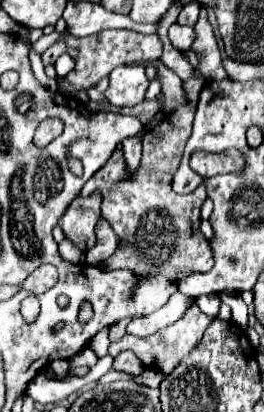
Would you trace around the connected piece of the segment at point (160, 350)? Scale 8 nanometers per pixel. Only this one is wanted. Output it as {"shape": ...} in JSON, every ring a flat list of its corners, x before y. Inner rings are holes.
{"shape":[[194,306,194,308,190,308,190,312,188,312,180,322,176,322,174,326,164,328,164,330,160,330,158,334,150,336,146,346,140,344,140,342,134,346,134,336,124,334,118,342,112,342,112,344,110,344,108,354,110,354,112,358,116,358,122,350,130,350,130,352,134,352,134,354,138,356,138,360,140,360,146,368,156,368,156,370,168,374,186,354,190,354,190,350,194,350,196,342,202,338,206,328,212,323,212,320,214,320,213,317,209,317,203,312,200,312,200,308]]}

